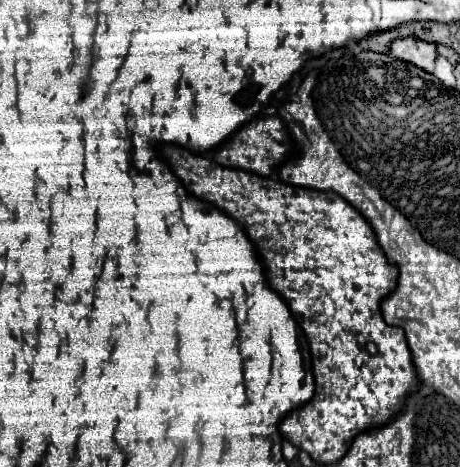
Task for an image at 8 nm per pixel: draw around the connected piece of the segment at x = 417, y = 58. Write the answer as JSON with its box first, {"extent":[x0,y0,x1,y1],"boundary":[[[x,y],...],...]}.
{"extent":[391,39,437,73],"boundary":[[[399,39],[391,45],[391,55],[397,61],[409,61],[411,65],[415,65],[427,73],[435,71],[437,47],[433,43],[425,43],[419,39]]]}

